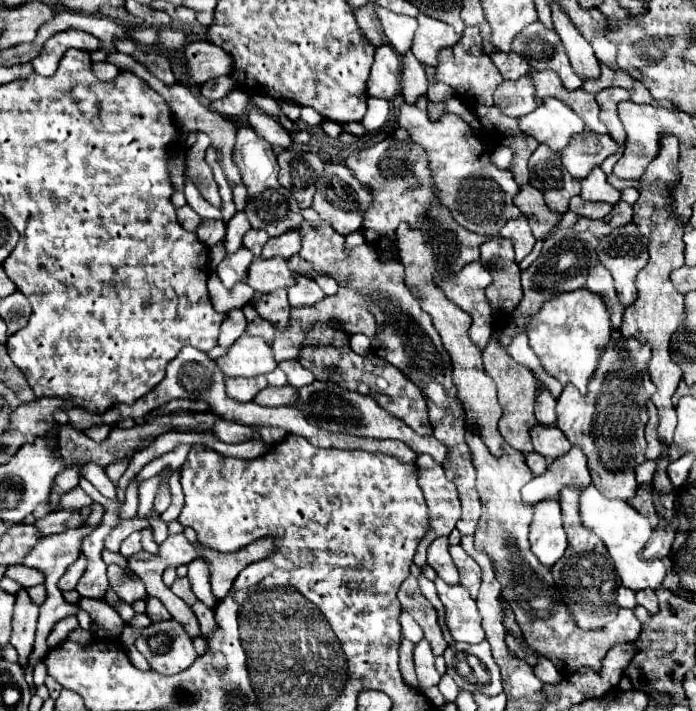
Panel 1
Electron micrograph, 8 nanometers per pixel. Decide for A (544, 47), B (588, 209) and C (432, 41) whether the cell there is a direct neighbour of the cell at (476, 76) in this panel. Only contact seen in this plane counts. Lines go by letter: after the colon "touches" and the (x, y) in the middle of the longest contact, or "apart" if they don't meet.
A: apart
B: apart
C: touches (443, 48)

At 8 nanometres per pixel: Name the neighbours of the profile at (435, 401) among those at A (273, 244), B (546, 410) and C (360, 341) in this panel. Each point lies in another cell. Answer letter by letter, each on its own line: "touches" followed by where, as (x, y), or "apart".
A: touches (300, 239)
B: apart
C: touches (371, 346)

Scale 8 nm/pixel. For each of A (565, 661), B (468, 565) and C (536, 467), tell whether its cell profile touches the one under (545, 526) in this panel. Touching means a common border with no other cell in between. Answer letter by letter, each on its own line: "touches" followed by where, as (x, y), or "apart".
A: touches (529, 542)
B: apart
C: apart

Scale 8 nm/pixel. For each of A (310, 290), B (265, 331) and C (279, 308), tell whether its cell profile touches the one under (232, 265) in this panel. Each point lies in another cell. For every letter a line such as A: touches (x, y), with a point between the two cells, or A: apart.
A: apart
B: apart
C: apart

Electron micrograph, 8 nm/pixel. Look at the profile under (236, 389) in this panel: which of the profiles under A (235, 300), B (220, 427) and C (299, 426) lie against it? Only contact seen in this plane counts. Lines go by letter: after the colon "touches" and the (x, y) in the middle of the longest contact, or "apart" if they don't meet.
A: apart
B: apart
C: touches (231, 396)

